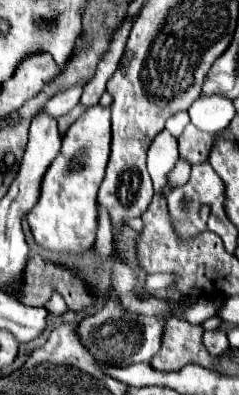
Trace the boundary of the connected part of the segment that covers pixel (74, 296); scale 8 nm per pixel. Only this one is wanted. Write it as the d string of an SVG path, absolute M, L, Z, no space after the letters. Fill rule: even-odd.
M30 254L28 268L24 272L22 302L28 306L46 306L52 290L58 290L66 304L76 312L92 302L84 282L74 276L74 272L44 262L38 254Z

